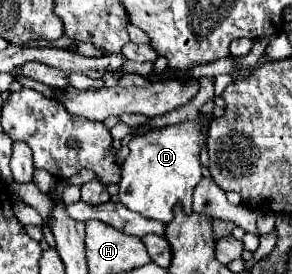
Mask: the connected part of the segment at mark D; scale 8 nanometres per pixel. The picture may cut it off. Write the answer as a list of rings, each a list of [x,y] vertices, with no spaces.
[[[201,120],[167,126],[139,134],[129,142],[129,156],[123,162],[123,174],[119,182],[119,200],[133,212],[149,220],[169,224],[173,220],[175,204],[181,204],[185,212],[191,212],[191,194],[201,180],[199,150],[205,136],[201,134]]]

